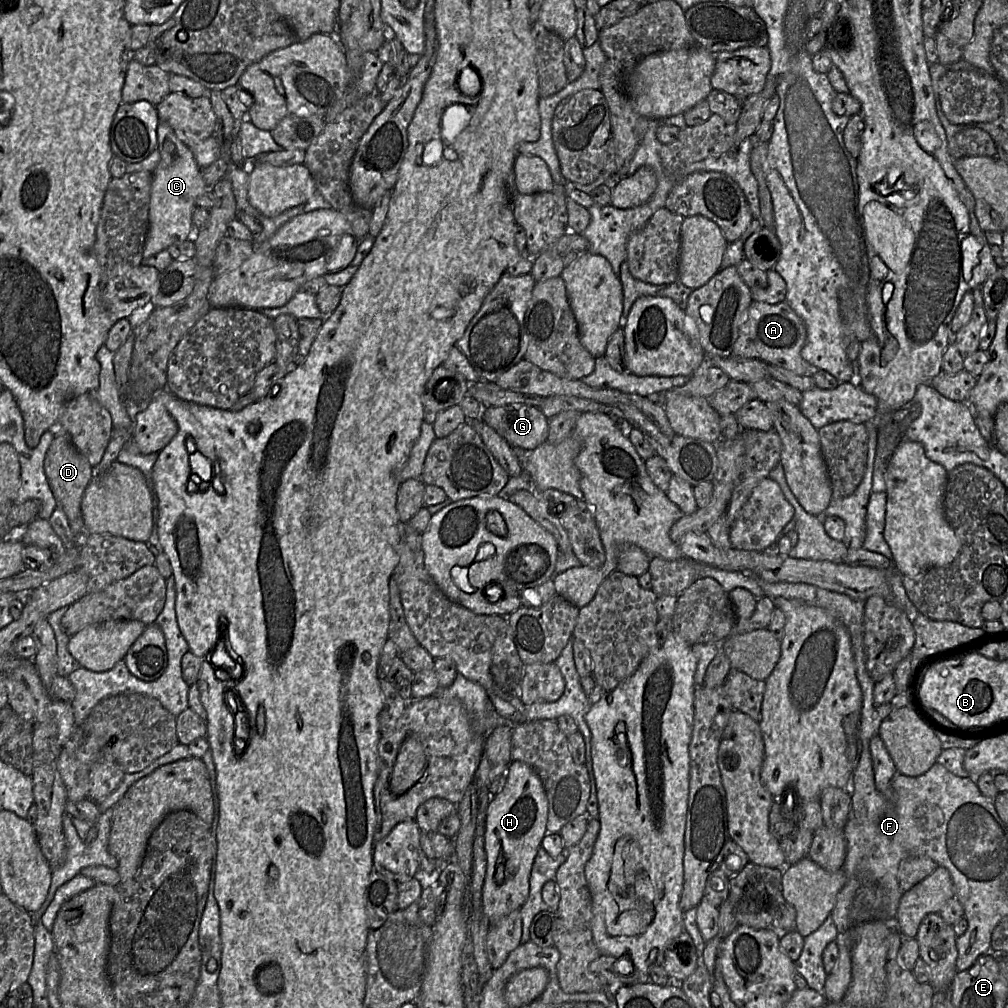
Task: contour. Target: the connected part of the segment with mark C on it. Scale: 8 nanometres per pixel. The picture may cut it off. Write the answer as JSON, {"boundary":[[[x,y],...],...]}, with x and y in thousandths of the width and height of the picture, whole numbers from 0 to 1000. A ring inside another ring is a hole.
{"boundary":[[[158,120],[156,125],[156,148],[159,151],[159,160],[151,172],[148,226],[142,256],[148,256],[167,247],[176,239],[191,235],[190,211],[195,204],[194,197],[205,187],[199,172],[200,167],[195,164],[188,147],[176,137],[166,122],[161,120]]]}

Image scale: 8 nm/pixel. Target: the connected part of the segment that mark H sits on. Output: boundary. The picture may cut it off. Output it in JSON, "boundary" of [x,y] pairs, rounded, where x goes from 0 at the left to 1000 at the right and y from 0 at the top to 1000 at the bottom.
{"boundary":[[[507,755],[502,776],[483,803],[480,827],[482,868],[478,881],[478,901],[486,915],[516,902],[525,888],[526,866],[542,824],[544,794],[539,778],[520,756]]]}

